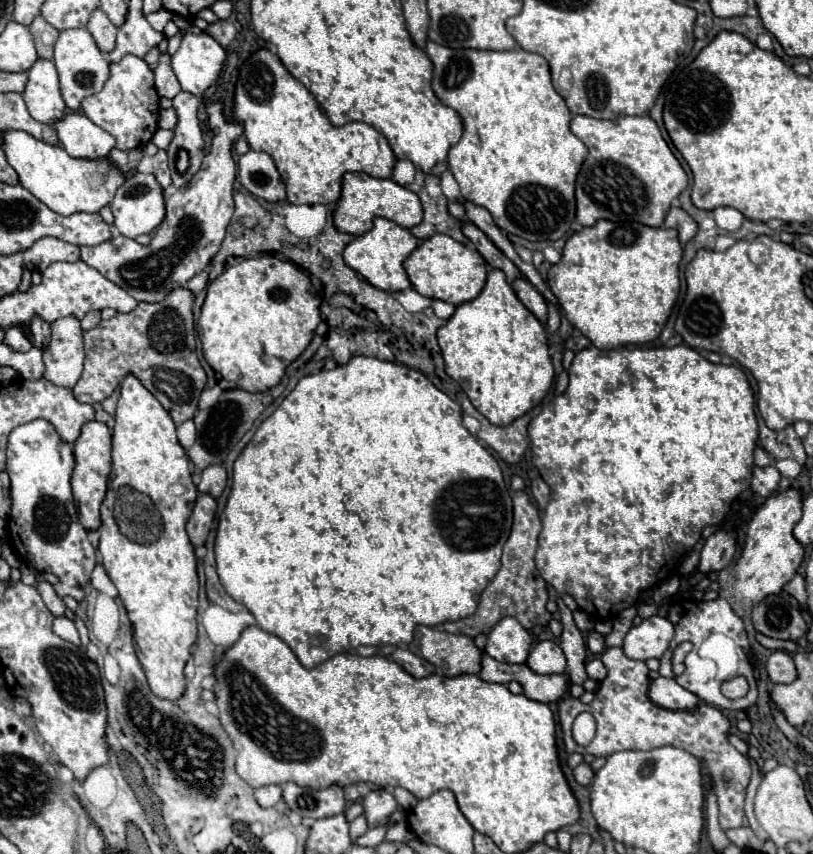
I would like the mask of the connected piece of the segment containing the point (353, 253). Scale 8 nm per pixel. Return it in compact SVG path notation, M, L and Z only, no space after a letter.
M375 218L373 228L361 236L355 236L353 242L345 246L343 258L345 264L357 272L361 272L373 286L387 290L387 292L397 292L411 288L407 272L403 270L403 260L415 250L417 240L411 236L411 232L387 218Z

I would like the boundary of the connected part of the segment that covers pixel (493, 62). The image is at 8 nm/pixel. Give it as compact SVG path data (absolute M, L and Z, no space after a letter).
M427 42L427 48L425 48L431 64L433 64L433 80L431 80L431 86L433 86L433 92L435 96L449 108L457 110L457 114L461 116L463 120L463 136L461 140L449 150L449 170L451 174L455 176L459 188L461 188L461 196L463 200L467 202L473 202L475 206L481 206L485 208L495 224L507 232L507 234L515 234L515 236L521 236L521 238L527 238L531 242L537 242L537 240L559 240L573 224L575 220L575 178L577 178L577 172L587 156L587 146L569 130L569 122L571 122L571 112L567 110L565 106L565 100L555 92L553 84L551 84L551 72L549 72L549 64L543 56L539 54L533 54L533 52L527 52L527 50L521 50L521 48L513 48L513 50L507 50L507 52L487 52L487 50L451 50L451 48L445 48L445 46L439 46L435 42Z

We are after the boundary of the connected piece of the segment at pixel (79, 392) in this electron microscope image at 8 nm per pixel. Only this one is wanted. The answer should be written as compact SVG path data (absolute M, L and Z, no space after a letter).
M175 288L163 302L139 302L133 312L115 314L111 320L101 320L99 326L87 330L83 334L85 368L73 388L75 398L85 404L99 404L113 394L127 374L133 374L163 404L177 426L191 420L207 382L195 352L191 306L193 294L187 288Z

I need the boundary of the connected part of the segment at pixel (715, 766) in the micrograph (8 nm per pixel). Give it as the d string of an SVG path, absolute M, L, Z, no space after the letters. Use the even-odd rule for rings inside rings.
M607 648L601 654L601 662L607 668L607 676L599 682L599 688L591 704L583 704L581 700L571 696L561 698L559 702L559 724L563 718L563 742L567 754L579 752L579 754L593 754L593 756L607 758L619 750L653 750L667 744L687 750L699 760L701 774L711 778L713 792L719 804L721 828L729 830L729 828L743 826L743 818L745 818L743 802L745 802L747 784L751 780L751 766L749 760L741 752L737 752L727 740L731 730L729 718L719 708L709 704L701 704L699 708L689 712L673 712L653 704L649 698L649 682L643 682L649 680L647 664L627 658L621 648ZM581 712L591 712L597 722L595 740L583 748L577 746L571 736L571 724L575 716Z

